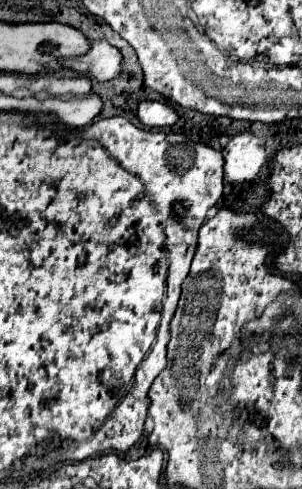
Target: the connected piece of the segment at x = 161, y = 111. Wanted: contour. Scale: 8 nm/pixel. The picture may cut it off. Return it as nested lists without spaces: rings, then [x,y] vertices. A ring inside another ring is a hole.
[[[142,101],[138,105],[136,115],[146,127],[152,127],[152,129],[172,127],[178,121],[176,111],[168,103],[160,103],[160,101]]]

